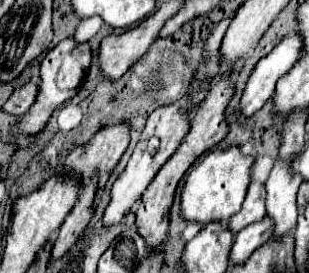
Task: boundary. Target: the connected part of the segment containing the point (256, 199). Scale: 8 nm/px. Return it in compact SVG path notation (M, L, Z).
M250 182L246 200L242 204L242 210L230 218L228 230L232 234L238 234L242 228L246 228L246 226L250 226L254 222L260 222L264 216L266 216L266 210L264 210L264 186L260 186L258 182Z

